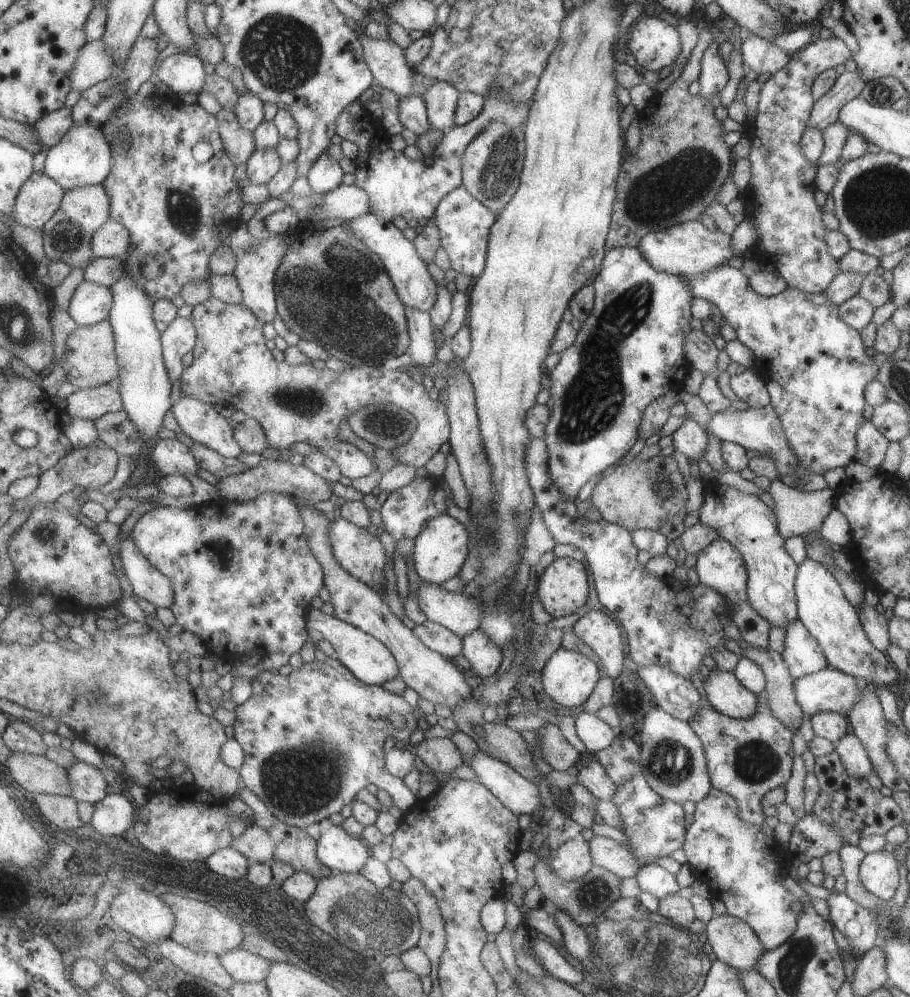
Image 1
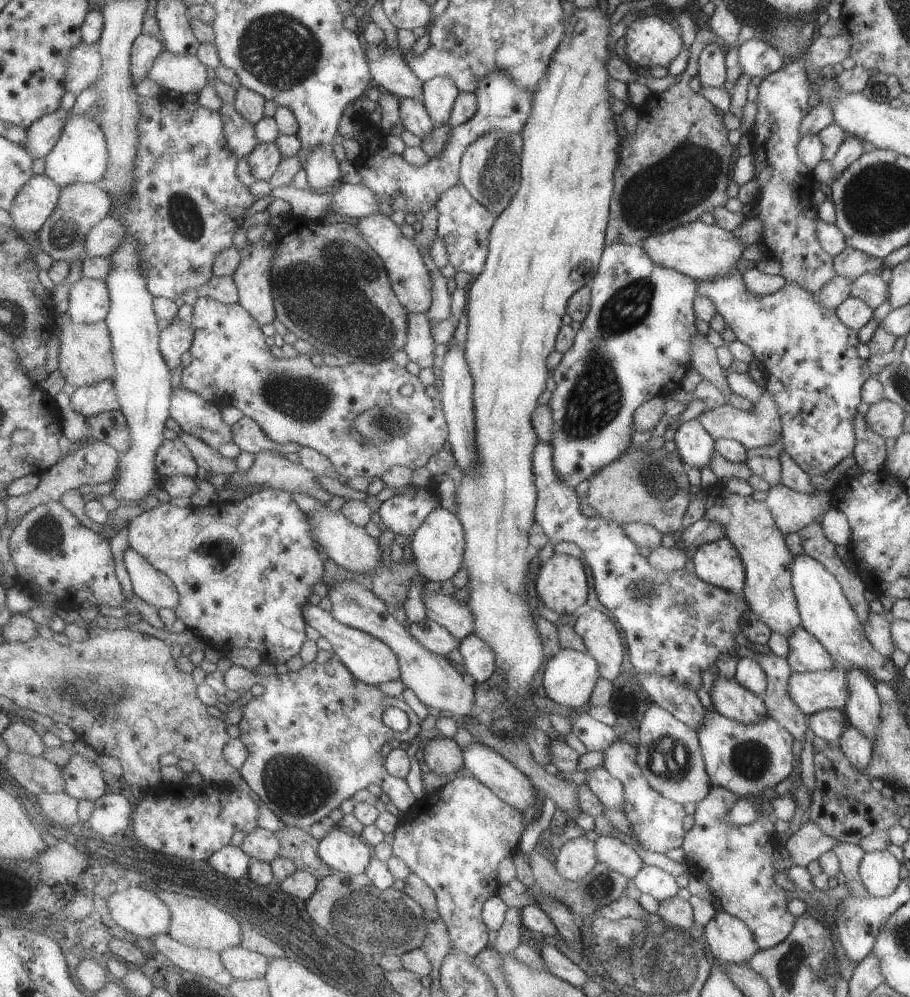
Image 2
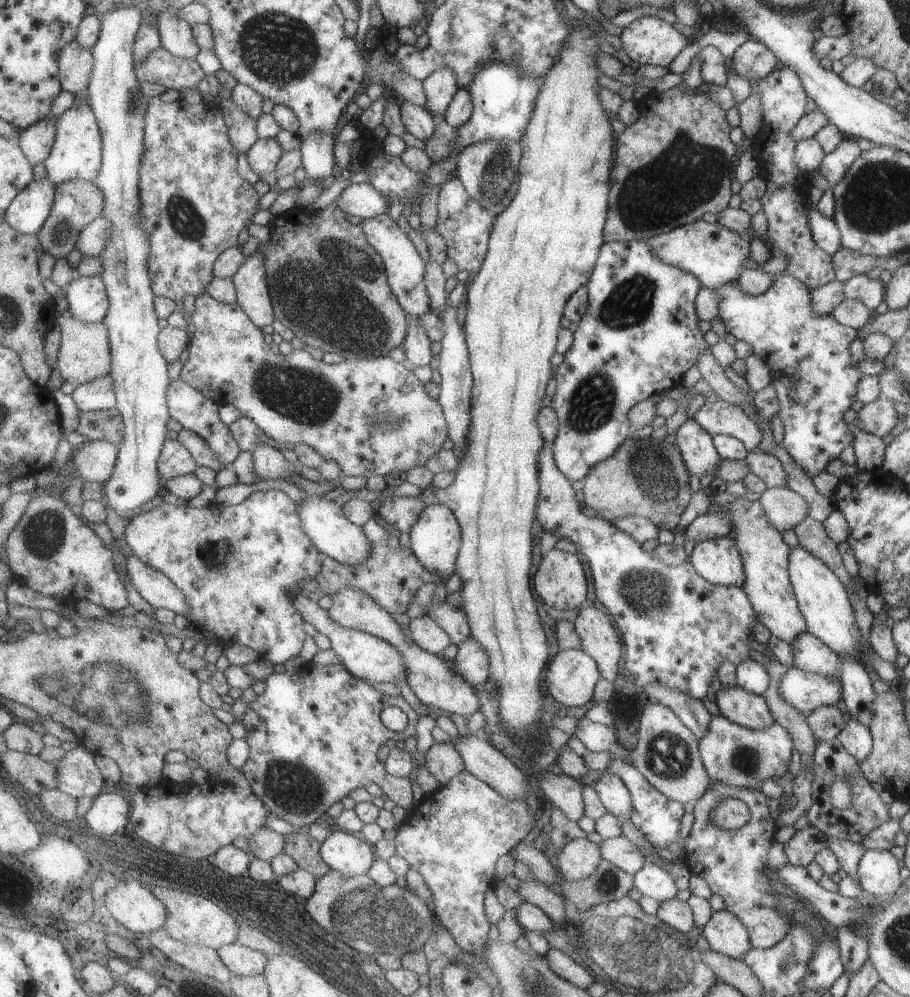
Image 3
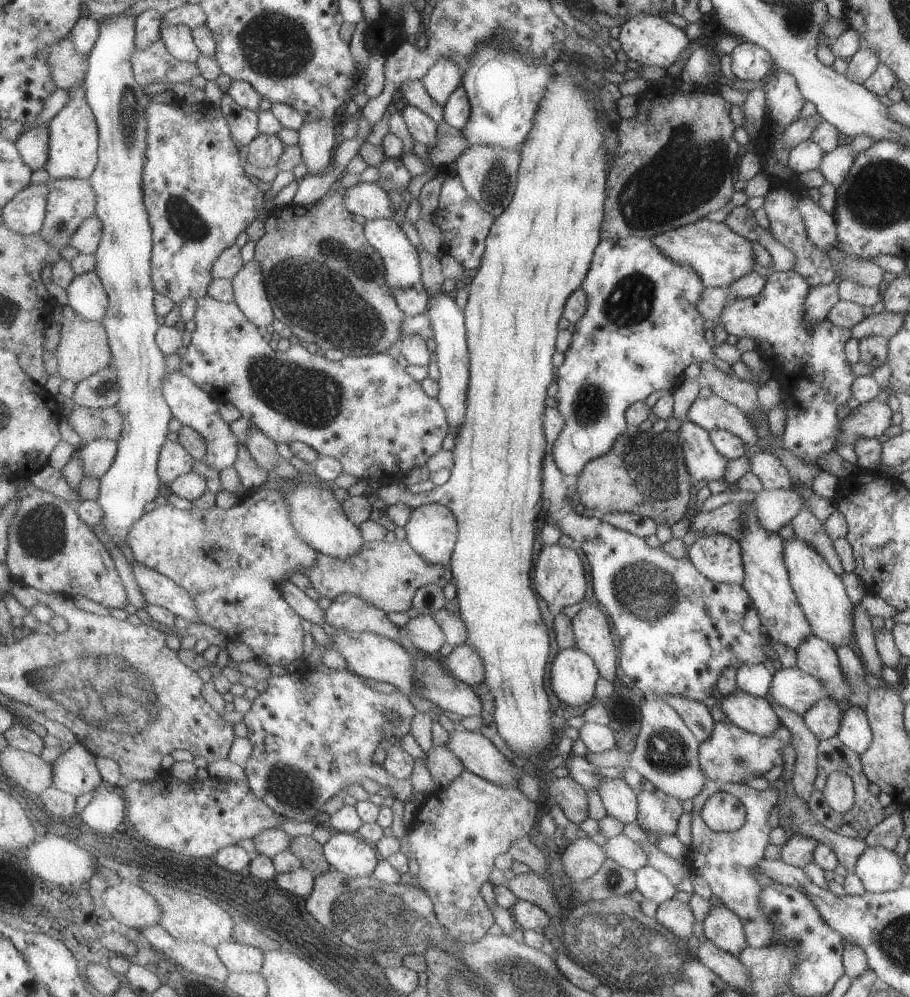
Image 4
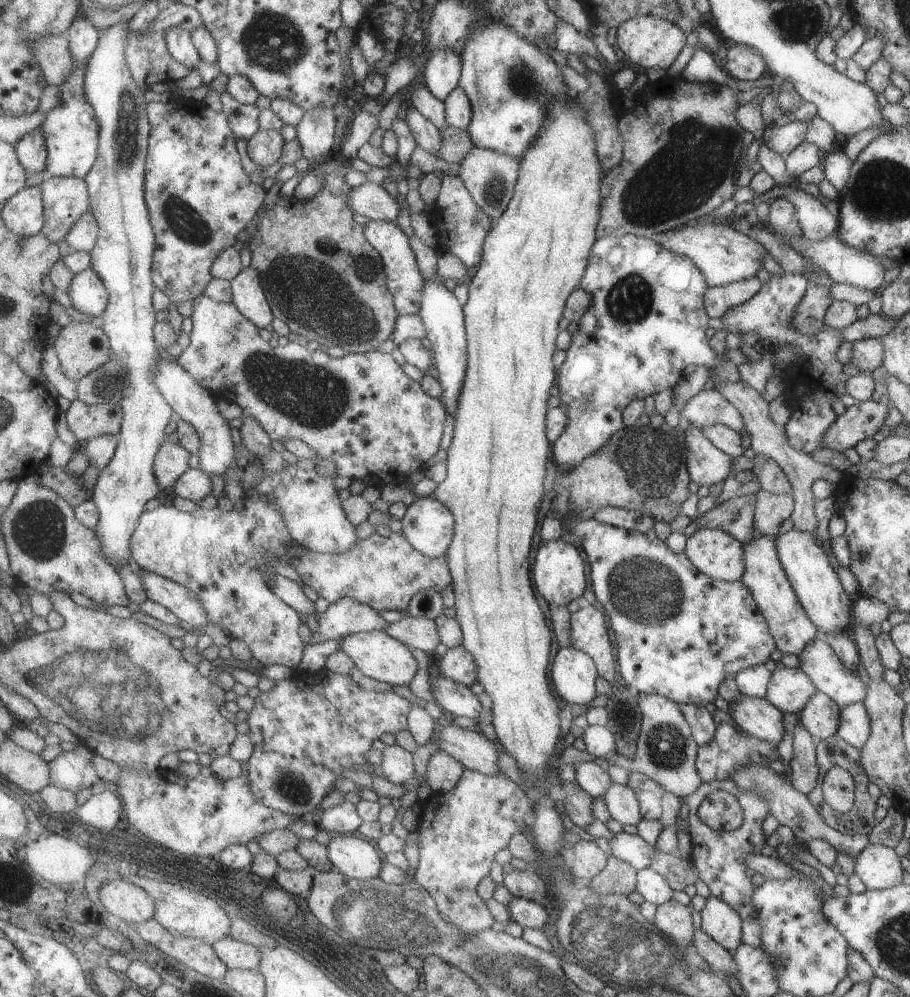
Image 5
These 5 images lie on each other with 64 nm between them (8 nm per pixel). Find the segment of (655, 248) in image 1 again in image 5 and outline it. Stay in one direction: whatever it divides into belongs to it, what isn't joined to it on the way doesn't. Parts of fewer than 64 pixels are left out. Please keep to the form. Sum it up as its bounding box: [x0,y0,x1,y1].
[650,218,769,287]

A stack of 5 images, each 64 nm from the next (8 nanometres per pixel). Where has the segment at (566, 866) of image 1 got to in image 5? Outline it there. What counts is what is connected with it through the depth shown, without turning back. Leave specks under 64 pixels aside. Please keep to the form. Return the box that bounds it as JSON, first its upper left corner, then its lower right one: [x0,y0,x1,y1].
[570,841,609,883]

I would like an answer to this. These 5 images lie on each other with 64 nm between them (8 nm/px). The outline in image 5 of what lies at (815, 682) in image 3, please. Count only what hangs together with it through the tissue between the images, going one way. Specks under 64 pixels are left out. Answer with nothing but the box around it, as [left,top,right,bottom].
[766,668,816,716]

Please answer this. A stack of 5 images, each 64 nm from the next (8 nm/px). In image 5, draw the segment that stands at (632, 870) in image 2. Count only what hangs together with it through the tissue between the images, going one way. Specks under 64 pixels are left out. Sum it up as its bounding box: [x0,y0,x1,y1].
[609,832,658,872]

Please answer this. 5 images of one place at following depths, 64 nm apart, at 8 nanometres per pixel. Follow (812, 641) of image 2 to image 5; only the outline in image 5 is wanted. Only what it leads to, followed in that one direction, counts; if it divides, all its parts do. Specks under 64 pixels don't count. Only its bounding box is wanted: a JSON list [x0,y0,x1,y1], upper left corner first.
[799,636,867,707]

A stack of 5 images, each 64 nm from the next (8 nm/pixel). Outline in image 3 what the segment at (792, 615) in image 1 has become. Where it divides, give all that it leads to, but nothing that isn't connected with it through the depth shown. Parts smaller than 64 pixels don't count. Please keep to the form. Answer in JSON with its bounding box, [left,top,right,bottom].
[709,497,807,644]

